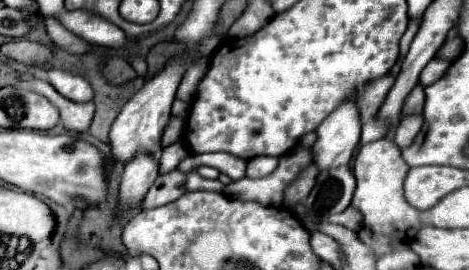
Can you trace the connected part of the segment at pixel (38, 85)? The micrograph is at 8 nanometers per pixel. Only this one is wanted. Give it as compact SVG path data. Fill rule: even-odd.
M25 74L25 80L27 80L31 90L45 96L59 110L59 116L61 116L59 122L65 130L69 130L69 132L87 132L89 130L89 124L91 124L93 114L95 114L95 104L93 102L75 104L75 102L59 96L55 92L55 88L51 88L51 84L47 84L45 80L39 80L39 78L27 76L27 74Z

